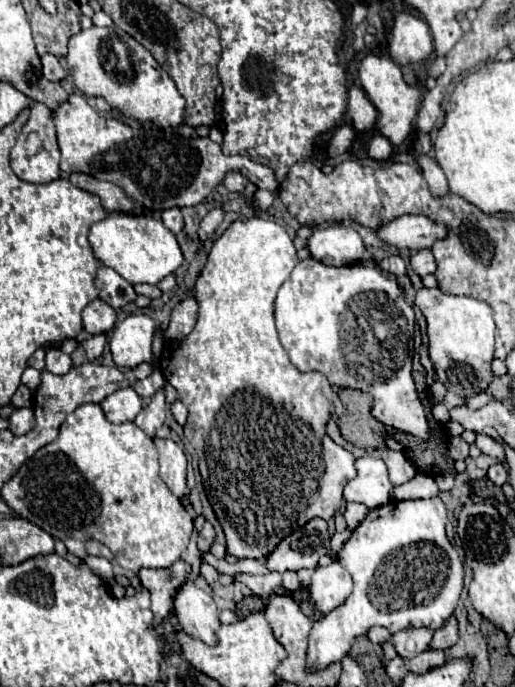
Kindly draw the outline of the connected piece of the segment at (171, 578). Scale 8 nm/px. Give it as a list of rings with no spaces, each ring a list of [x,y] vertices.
[[[180,559],[168,569],[140,569],[138,577],[142,587],[146,587],[152,595],[152,611],[154,619],[160,621],[168,613],[172,613],[172,597],[176,589],[186,581],[190,567]]]

